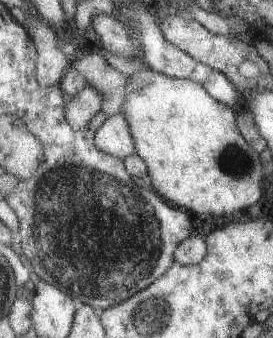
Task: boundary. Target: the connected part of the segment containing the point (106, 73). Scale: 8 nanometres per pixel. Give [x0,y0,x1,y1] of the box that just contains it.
[71,51,130,118]

